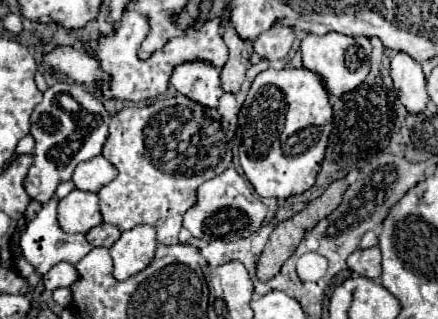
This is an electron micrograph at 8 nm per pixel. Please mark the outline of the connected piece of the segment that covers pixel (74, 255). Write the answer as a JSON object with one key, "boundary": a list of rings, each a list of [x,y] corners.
{"boundary":[[[71,181],[67,183],[61,183],[55,191],[55,195],[43,205],[43,209],[35,215],[33,221],[27,223],[27,229],[25,233],[21,235],[21,251],[23,251],[23,257],[35,267],[35,271],[39,275],[45,275],[53,265],[65,261],[65,263],[71,263],[71,265],[77,265],[79,259],[83,259],[93,247],[89,245],[89,241],[85,239],[85,235],[71,235],[71,233],[65,233],[59,223],[57,223],[57,203],[75,189],[75,185]]]}

